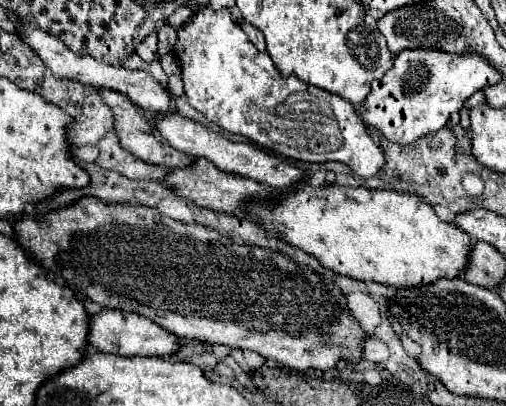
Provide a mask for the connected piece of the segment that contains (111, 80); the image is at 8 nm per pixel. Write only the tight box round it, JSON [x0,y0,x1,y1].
[17,24,171,114]

